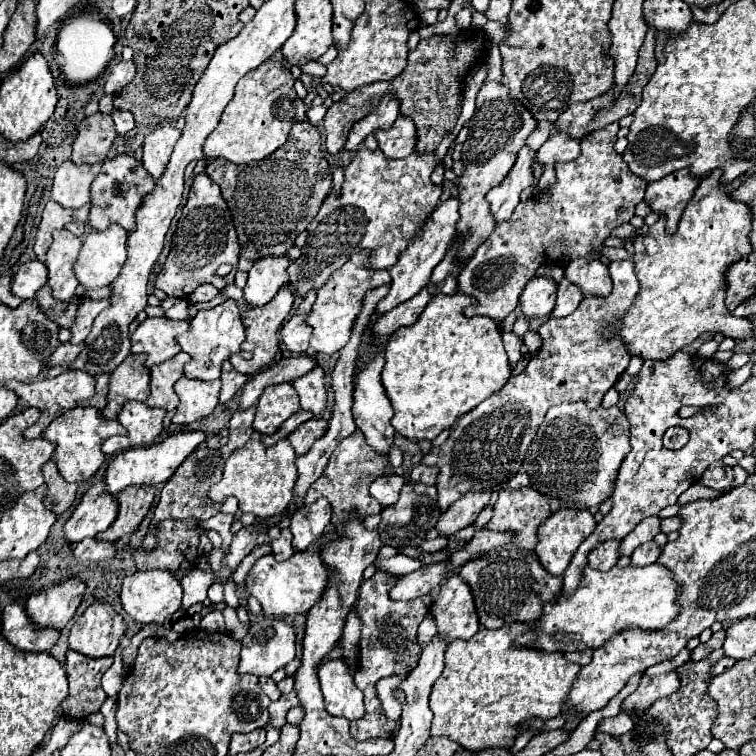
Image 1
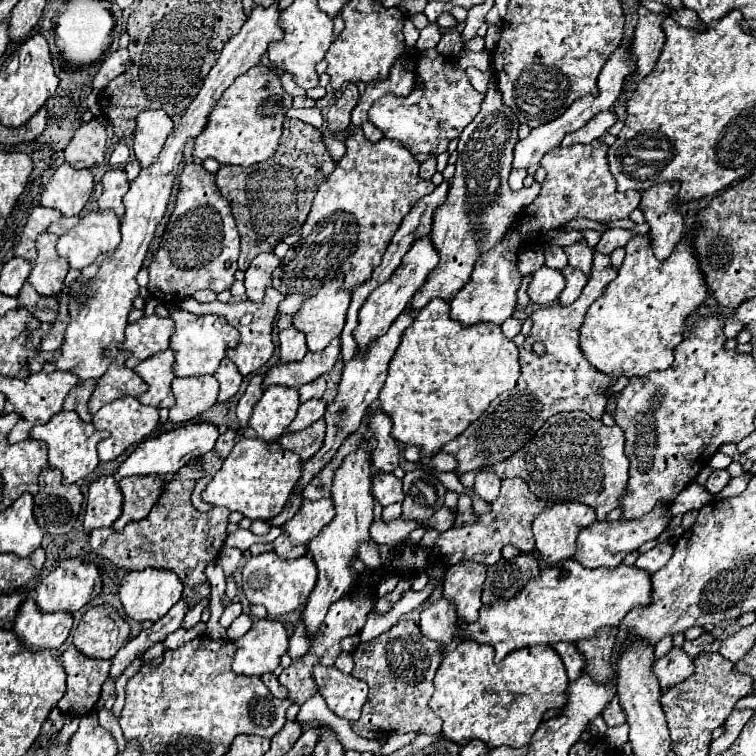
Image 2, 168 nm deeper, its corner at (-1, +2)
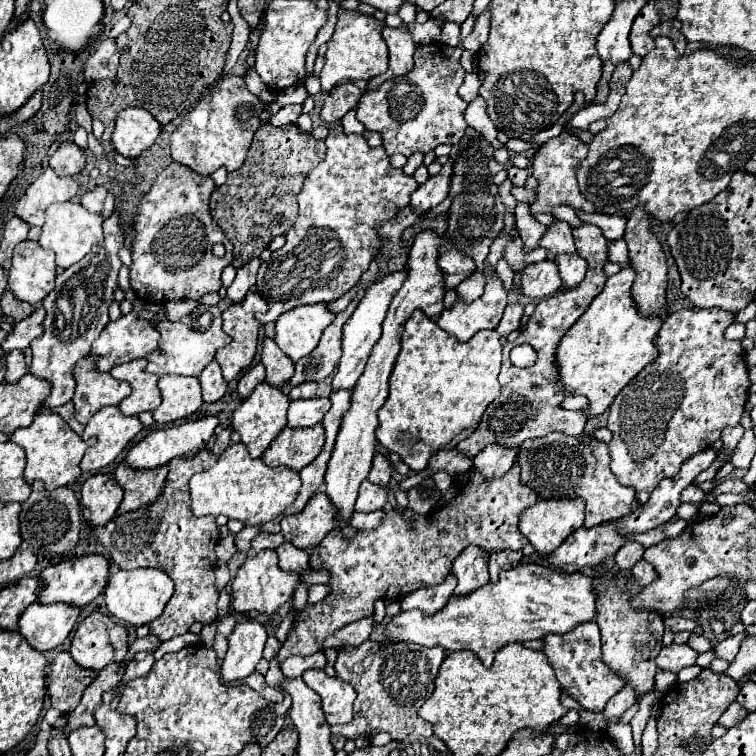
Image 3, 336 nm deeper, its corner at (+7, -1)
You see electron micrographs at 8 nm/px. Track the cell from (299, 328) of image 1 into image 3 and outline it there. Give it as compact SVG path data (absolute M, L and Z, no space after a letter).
M266 338L264 340L264 350L262 350L262 364L266 368L266 382L276 388L284 388L286 382L294 374L294 364L292 360L276 346L274 340Z

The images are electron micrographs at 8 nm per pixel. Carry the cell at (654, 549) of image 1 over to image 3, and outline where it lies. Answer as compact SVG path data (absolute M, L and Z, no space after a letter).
M640 560L630 572L632 572L634 580L636 580L640 586L648 586L648 584L652 584L652 582L658 578L658 572L656 572L654 566L650 566L646 560Z

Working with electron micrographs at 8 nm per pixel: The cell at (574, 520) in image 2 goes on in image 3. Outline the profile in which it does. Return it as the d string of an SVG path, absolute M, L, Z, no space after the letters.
M540 500L520 514L518 528L538 554L548 556L584 524L584 500Z

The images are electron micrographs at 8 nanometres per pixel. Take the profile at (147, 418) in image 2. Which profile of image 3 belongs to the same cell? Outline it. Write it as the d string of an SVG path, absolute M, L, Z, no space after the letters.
M106 406L98 410L82 434L82 440L96 438L96 444L86 450L80 462L82 472L96 472L112 464L142 428L144 426L136 416L120 414L118 406Z

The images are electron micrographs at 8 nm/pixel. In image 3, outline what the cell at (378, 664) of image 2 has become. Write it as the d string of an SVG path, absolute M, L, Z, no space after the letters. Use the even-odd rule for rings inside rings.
M362 642L360 646L344 646L338 652L334 664L336 676L348 682L356 690L354 718L348 724L334 726L332 732L340 732L346 738L352 736L374 736L378 732L388 732L392 738L402 740L408 734L432 736L432 726L418 718L418 708L430 698L434 690L434 680L438 668L444 660L444 650L408 646L408 642L398 642L396 646L384 646L380 650L378 642ZM376 646L376 654L368 654Z

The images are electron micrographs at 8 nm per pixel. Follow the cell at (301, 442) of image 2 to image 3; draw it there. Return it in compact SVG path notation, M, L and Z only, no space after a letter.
M316 424L310 428L290 428L286 426L276 440L268 446L262 460L266 466L288 466L292 470L302 470L308 466L324 446L324 426Z

